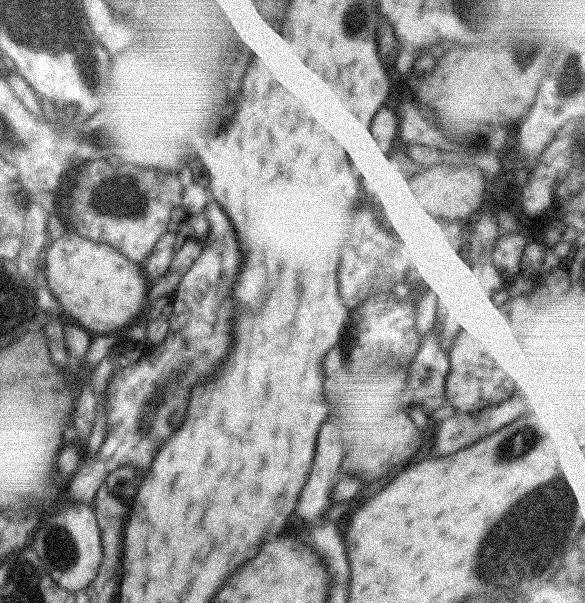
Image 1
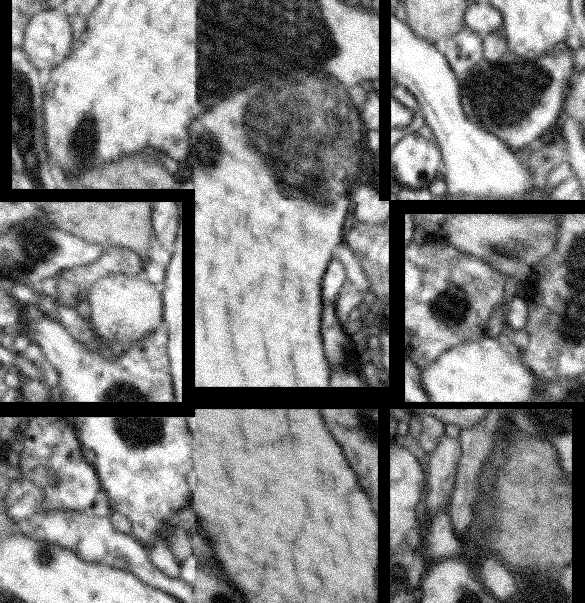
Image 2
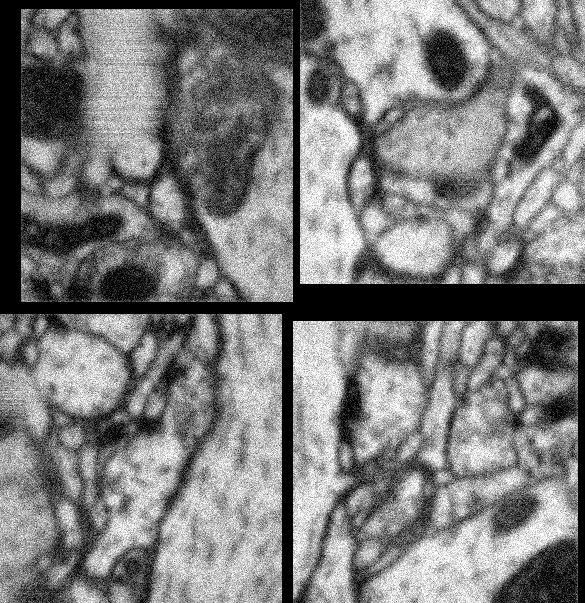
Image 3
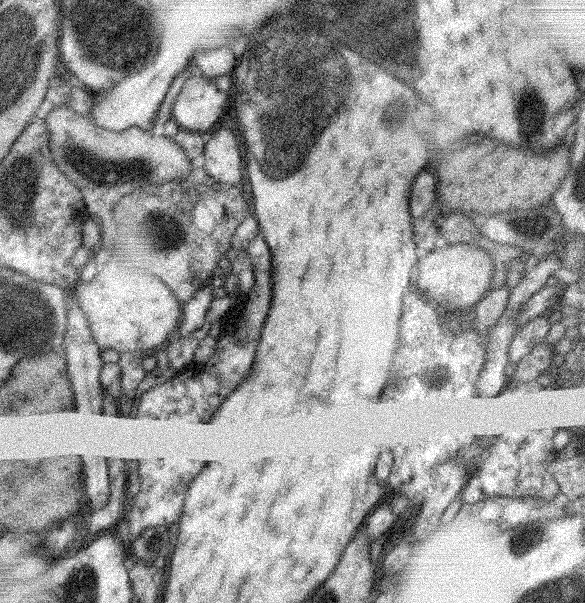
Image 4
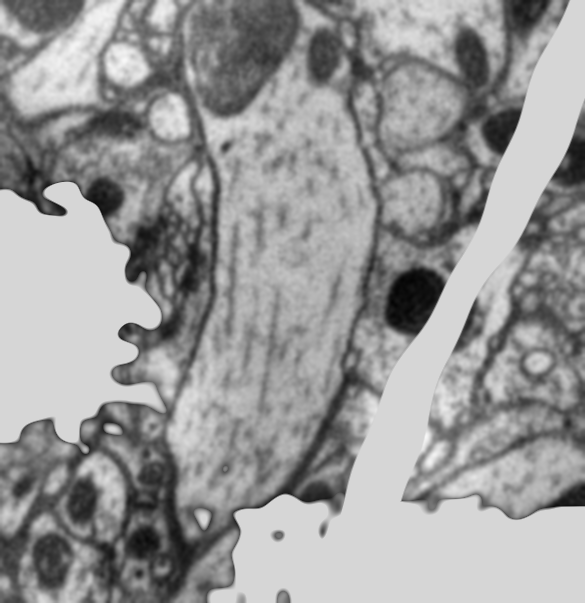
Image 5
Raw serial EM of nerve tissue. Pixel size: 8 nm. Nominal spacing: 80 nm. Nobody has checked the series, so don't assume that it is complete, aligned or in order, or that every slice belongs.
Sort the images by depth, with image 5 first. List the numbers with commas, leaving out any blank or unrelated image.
5, 2, 4, 3, 1

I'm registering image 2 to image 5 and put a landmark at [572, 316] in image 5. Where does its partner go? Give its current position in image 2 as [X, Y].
[9, 432]

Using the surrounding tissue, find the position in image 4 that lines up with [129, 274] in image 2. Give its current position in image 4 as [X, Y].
[450, 247]

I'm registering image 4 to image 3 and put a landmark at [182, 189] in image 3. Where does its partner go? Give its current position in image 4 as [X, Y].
[238, 146]

